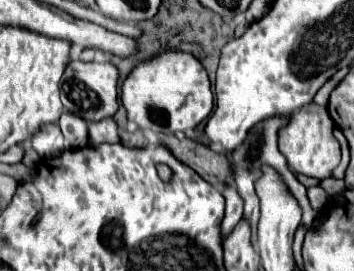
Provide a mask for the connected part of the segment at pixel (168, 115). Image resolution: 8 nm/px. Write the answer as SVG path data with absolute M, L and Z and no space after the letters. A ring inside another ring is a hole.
M162 50L160 54L138 62L122 82L122 104L128 120L136 122L142 130L158 134L178 134L196 128L212 112L210 80L196 56L182 50Z

